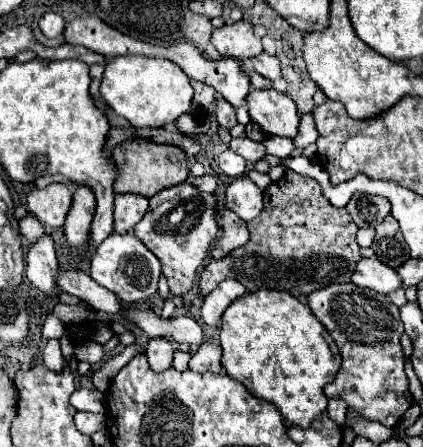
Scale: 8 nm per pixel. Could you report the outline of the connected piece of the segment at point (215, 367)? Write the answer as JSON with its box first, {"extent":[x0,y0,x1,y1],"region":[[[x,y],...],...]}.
{"extent":[190,342,222,372],"region":[[[206,342],[202,348],[198,348],[196,354],[192,354],[190,370],[194,372],[222,372],[222,348],[220,344]]]}

